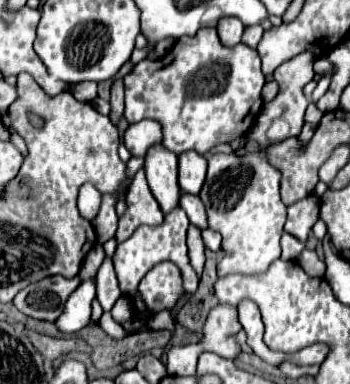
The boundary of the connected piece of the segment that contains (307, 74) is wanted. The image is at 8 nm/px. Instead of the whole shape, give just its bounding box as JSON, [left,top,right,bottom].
[250,52,314,146]

